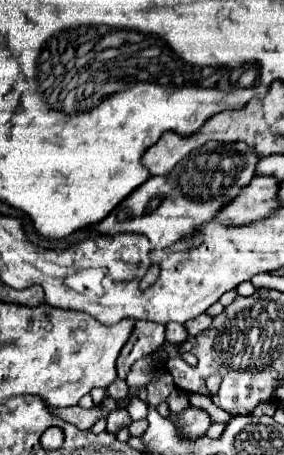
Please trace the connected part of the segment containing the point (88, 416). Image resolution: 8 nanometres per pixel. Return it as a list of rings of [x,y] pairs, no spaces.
[[[113,398],[103,400],[103,408],[81,408],[81,406],[71,406],[71,408],[55,408],[51,410],[53,416],[77,426],[79,430],[89,430],[99,418],[105,418],[109,412],[117,408],[117,402]]]

